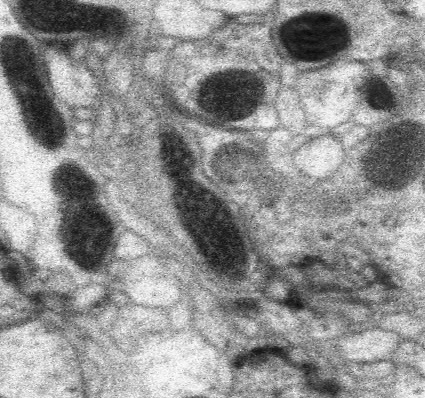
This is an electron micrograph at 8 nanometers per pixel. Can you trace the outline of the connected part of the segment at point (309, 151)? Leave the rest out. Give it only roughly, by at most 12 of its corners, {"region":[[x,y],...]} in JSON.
{"region":[[332,136],[310,140],[294,154],[300,170],[340,166],[344,152]]}

